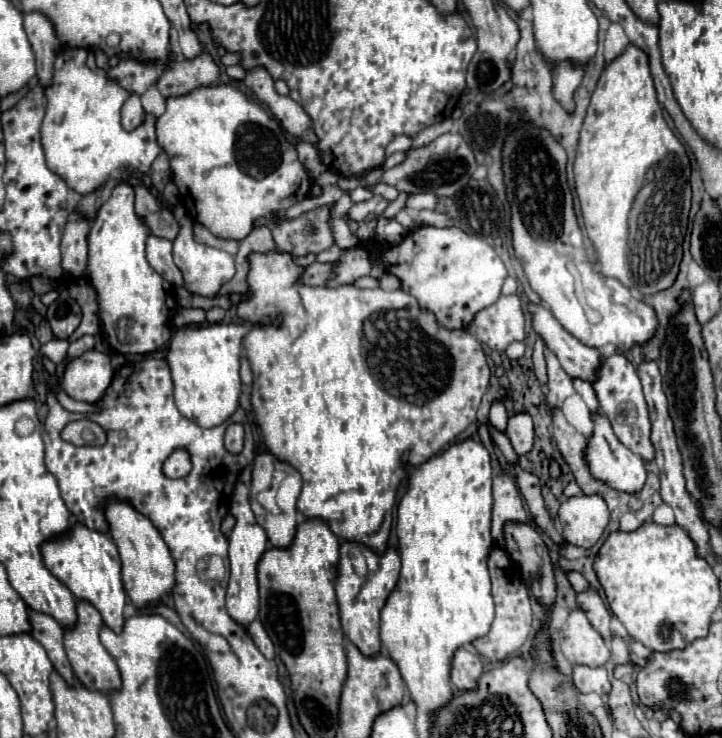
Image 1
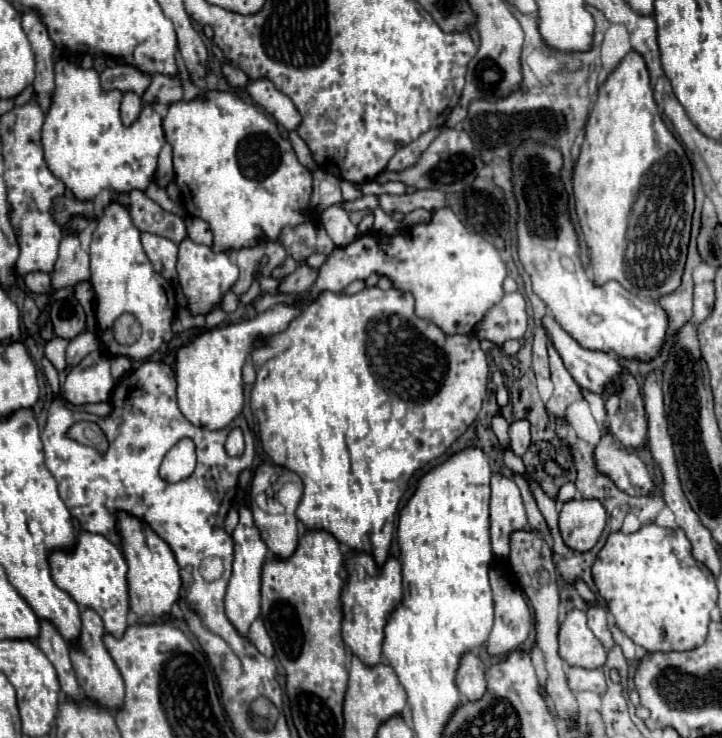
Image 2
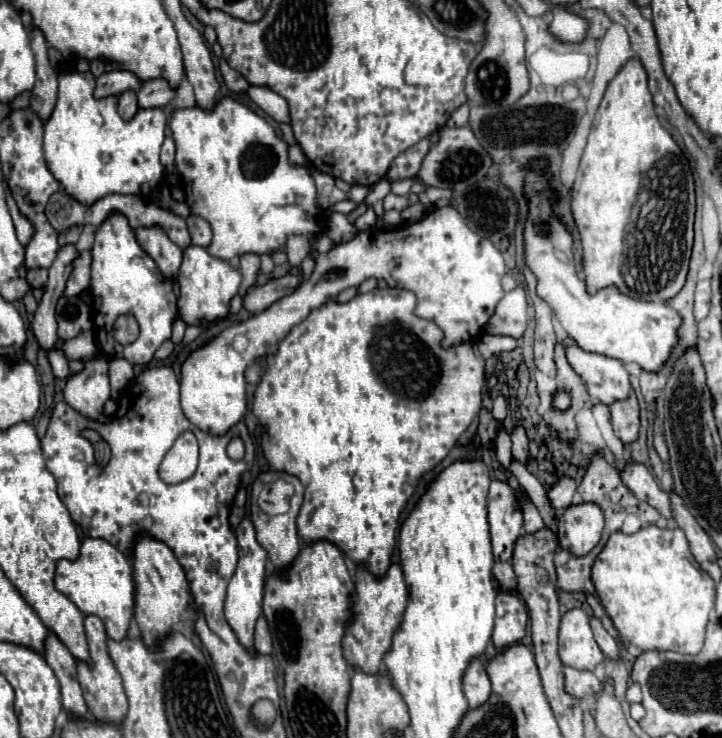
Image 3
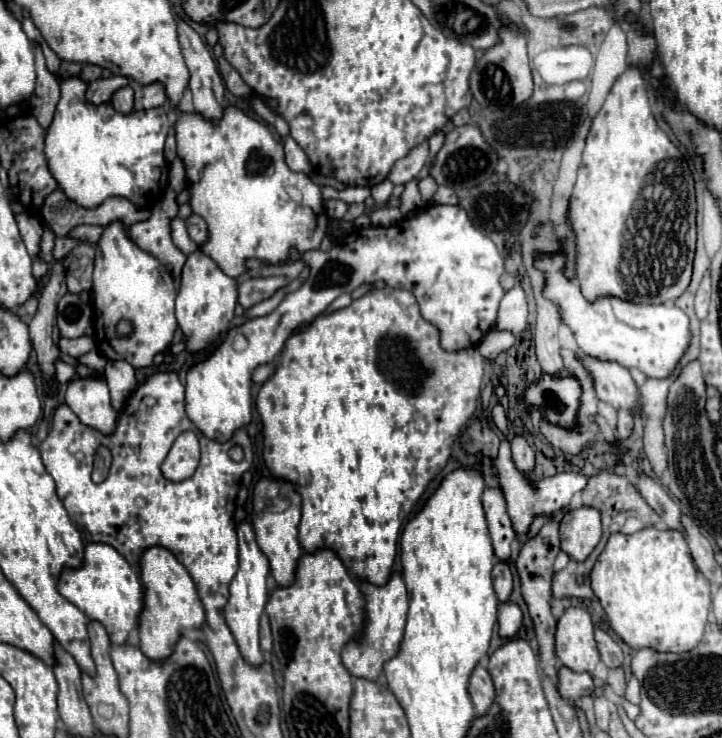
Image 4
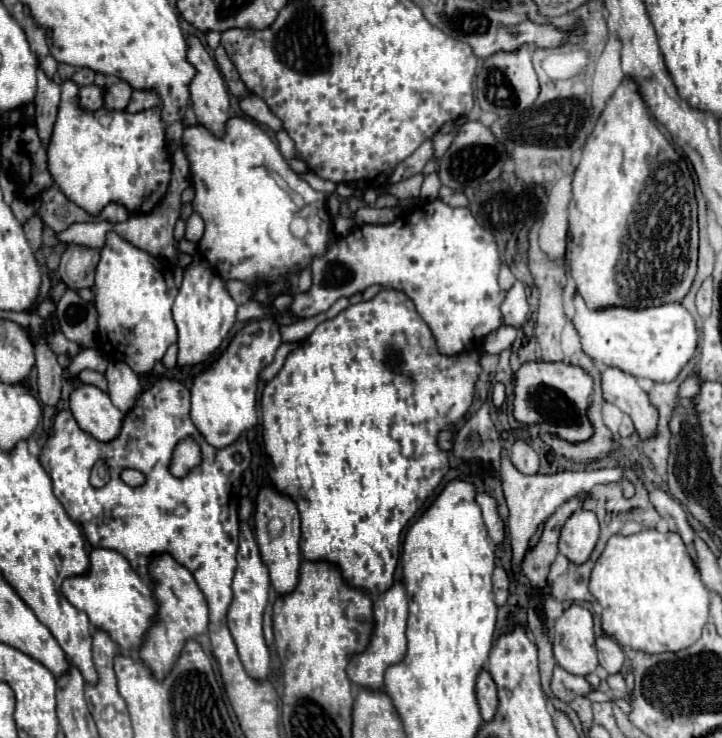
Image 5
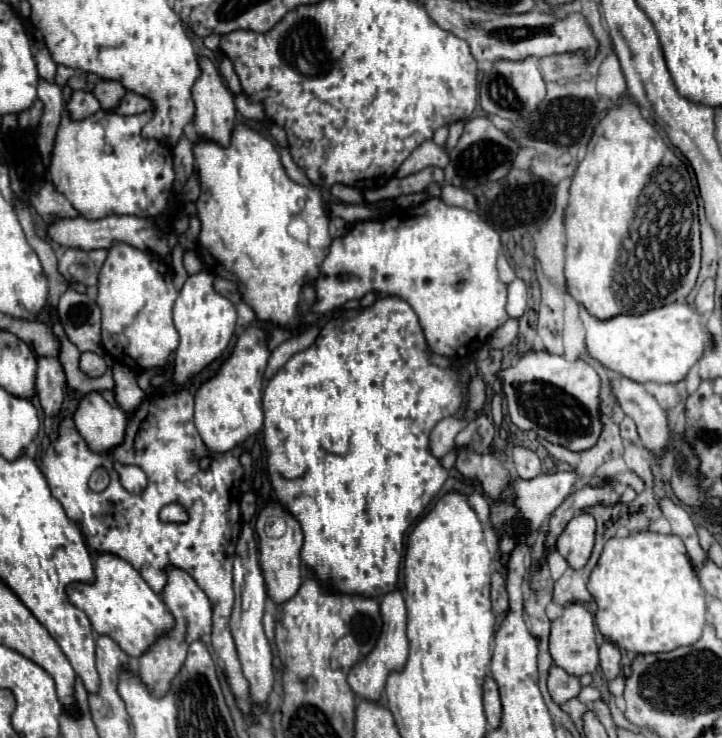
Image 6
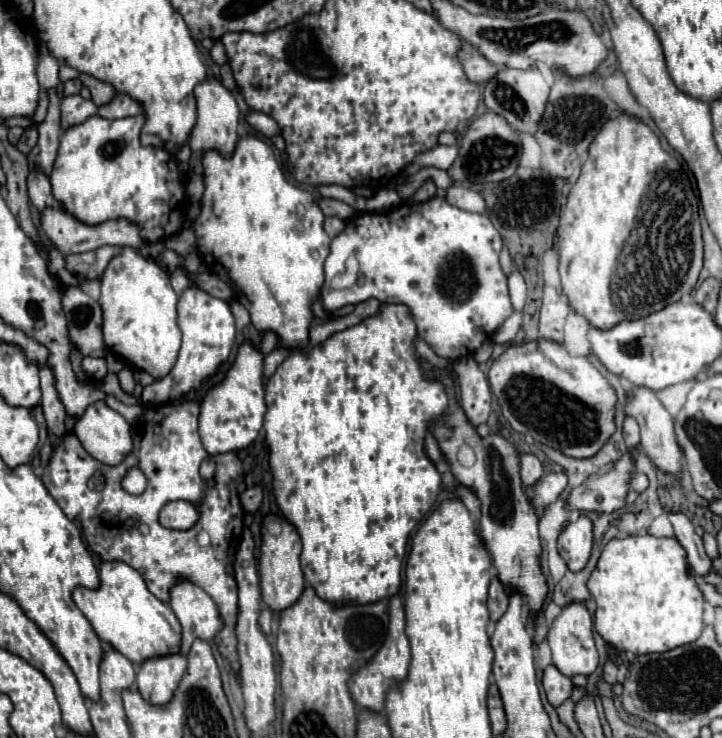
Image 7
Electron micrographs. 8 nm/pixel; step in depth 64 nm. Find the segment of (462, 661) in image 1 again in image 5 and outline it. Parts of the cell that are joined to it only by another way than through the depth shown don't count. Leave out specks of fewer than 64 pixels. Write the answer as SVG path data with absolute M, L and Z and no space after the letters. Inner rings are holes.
M480 670L476 676L476 700L480 706L480 714L484 720L492 720L496 708L498 708L498 696L496 696L496 684L488 670Z

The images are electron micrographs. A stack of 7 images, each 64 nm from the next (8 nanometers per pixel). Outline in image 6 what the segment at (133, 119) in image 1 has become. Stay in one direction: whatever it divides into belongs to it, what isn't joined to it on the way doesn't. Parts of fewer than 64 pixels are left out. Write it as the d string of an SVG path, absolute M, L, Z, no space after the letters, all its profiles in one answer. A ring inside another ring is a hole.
M100 80L100 82L94 86L94 92L96 92L96 98L98 98L100 104L102 104L102 110L114 110L114 108L120 104L120 100L124 98L126 88L124 88L120 82Z

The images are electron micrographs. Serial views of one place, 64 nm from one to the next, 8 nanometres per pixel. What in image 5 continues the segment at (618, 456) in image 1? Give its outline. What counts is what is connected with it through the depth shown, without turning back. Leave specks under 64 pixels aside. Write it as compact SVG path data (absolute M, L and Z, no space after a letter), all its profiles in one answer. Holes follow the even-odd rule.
M654 488L650 490L650 502L654 504L656 512L662 516L662 518L668 518L668 524L670 524L670 530L680 534L684 544L688 548L692 548L692 540L694 540L694 530L686 518L686 512L682 508L682 504L672 498L668 492L660 490L660 488Z

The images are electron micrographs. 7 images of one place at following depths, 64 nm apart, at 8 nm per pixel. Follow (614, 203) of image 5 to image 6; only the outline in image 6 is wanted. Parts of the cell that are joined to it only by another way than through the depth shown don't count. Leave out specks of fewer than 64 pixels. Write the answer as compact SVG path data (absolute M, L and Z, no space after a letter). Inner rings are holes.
M622 96L620 104L610 108L606 112L606 116L598 122L594 136L588 142L586 156L578 164L578 170L572 178L570 204L566 210L566 236L568 236L566 266L564 266L566 286L568 286L570 294L576 298L576 302L584 304L588 308L588 312L592 312L592 316L596 316L600 320L608 320L608 316L618 316L618 314L640 314L640 312L648 312L652 308L660 308L664 304L686 298L690 294L690 290L694 288L696 276L700 270L700 228L698 228L698 204L696 204L696 196L694 196L694 188L692 188L692 178L690 178L686 164L666 146L666 142L656 132L656 128L640 114L640 108L634 100L628 100Z

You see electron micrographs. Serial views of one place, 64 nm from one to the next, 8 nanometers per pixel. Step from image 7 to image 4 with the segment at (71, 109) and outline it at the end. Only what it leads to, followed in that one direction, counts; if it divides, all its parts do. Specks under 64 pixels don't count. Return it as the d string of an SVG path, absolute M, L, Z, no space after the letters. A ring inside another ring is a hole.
M110 76L110 78L98 78L94 80L90 86L88 86L88 100L92 104L102 104L102 102L108 102L112 98L114 92L118 92L120 88L128 86L130 84L130 78L126 76Z

